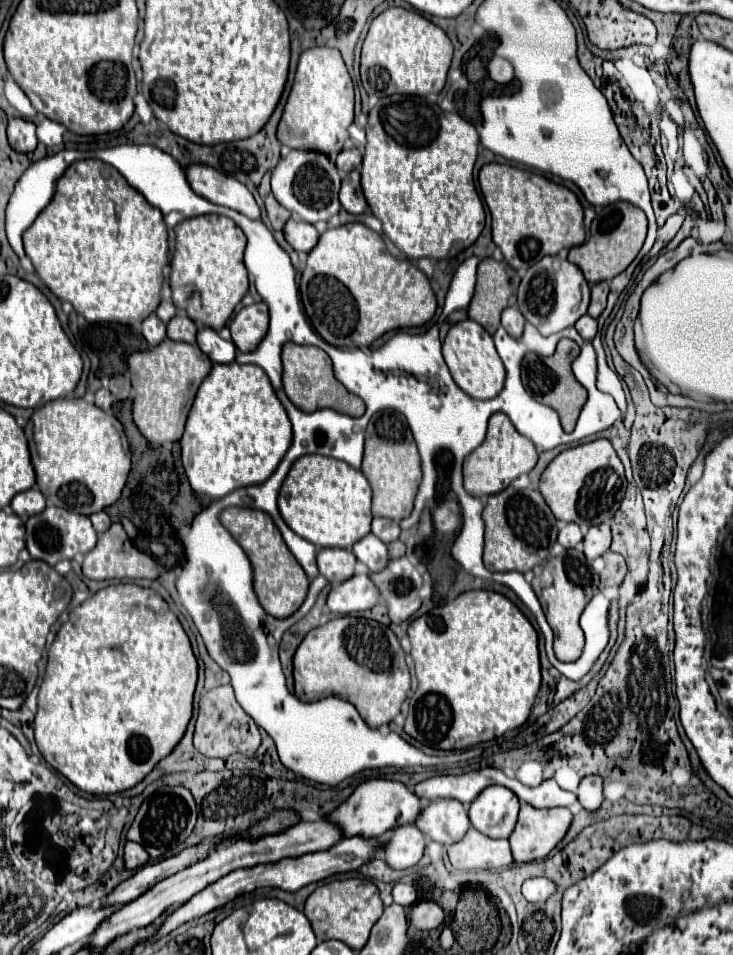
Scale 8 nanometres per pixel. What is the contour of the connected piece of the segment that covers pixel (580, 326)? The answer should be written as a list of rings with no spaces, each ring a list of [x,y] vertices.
[[[585,314],[585,316],[581,316],[581,318],[577,320],[575,328],[577,328],[577,332],[581,334],[583,340],[593,340],[595,334],[597,334],[597,320],[591,318],[589,314]]]

